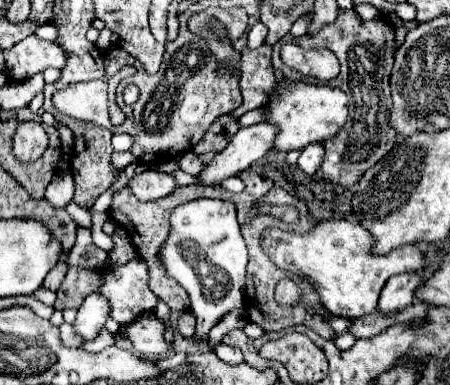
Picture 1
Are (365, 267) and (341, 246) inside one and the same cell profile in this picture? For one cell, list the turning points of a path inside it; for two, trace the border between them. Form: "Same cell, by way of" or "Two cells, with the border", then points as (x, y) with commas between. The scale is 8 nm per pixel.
Same cell, by way of (353, 262)

